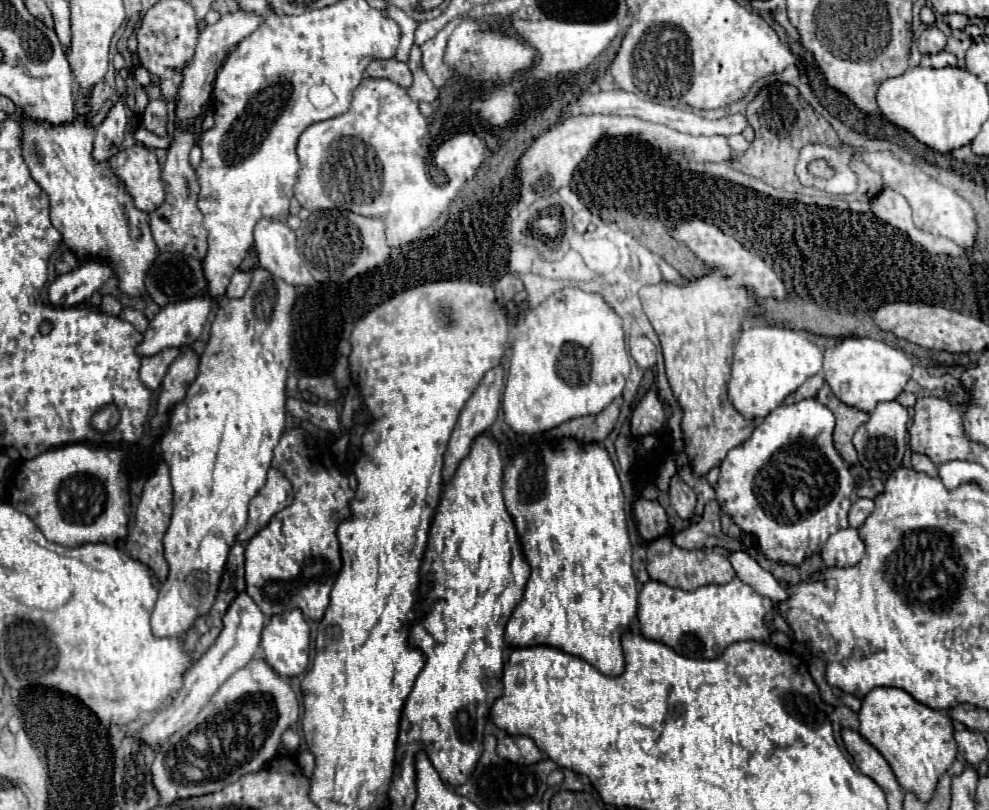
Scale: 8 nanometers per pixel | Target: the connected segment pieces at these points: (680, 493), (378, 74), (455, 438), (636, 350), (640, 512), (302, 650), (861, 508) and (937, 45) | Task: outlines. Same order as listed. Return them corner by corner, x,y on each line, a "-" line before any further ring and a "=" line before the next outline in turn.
676,474
670,480
670,488
668,488
668,498
672,508
678,512
680,518
688,520
694,516
694,504
696,504
696,494
692,488
688,488
682,478
=
394,58
370,62
366,74
372,76
372,78
388,78
388,80
400,84
402,88
410,88
410,84
412,84
412,72
410,72
410,68
406,64
394,60
=
496,366
492,368
484,380
480,382
480,386
474,390
472,398
466,402
466,406
462,408
460,412
460,418
456,422
456,428
450,436
450,442
448,442
448,448
446,448
446,454
444,454
444,466
442,466
442,484
450,482
450,478
454,476
458,464
470,454
470,446
472,442
484,434
496,420
498,416
498,408
500,408
500,398
502,398
502,388
504,388
504,374
502,374
502,366
=
646,336
630,338
628,346
630,346
630,356
636,360
636,364
642,370
648,370
648,368
652,368
656,364
656,348
=
638,496
634,502
634,518
638,524
638,532
646,542
664,536
668,530
666,510
656,500
646,500
=
300,610
272,616
262,632
266,662
278,676
298,676
308,666
310,628
=
858,498
850,508
850,516
848,516
850,526
860,528
872,510
874,510
874,502
870,498
=
928,26
928,28
920,34
920,38
916,40
916,44
918,44
918,50
920,50
922,54
938,54
938,52
942,52
944,46
946,46
946,36
944,36
944,32
938,30
936,26

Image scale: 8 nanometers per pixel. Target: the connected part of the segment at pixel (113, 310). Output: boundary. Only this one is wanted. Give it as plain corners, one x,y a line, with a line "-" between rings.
104,296
104,298
102,298
102,306
100,306
100,310
102,310
104,314
114,314
114,316
118,316
120,310
122,310
122,306
120,306
120,302
118,302
116,298
112,298
112,296

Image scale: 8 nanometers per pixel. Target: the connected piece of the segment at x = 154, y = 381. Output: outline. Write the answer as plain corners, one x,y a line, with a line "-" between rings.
166,348
156,356
150,358
142,358
142,366
140,366
140,380
144,382
144,386
152,392
156,392
162,384
162,378
168,370
168,366
174,362
174,358
178,356
178,348

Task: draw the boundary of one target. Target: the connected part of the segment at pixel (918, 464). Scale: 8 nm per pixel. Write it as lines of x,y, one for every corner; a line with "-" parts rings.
912,454
912,468
918,472
924,472
924,474
930,474
932,478
938,476
936,464
930,458
926,458
924,454

